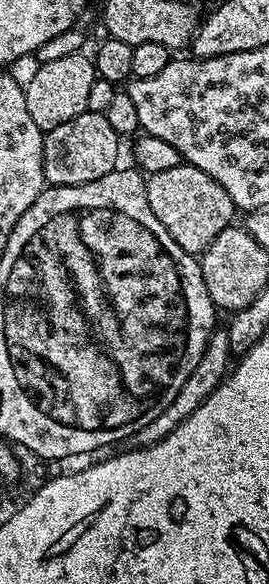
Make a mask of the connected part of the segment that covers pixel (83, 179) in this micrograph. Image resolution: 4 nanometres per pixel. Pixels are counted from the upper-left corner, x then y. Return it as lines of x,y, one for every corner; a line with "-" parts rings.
85,110
65,124
45,131
42,140
42,171
50,186
79,186
108,176
118,165
120,136
105,114

